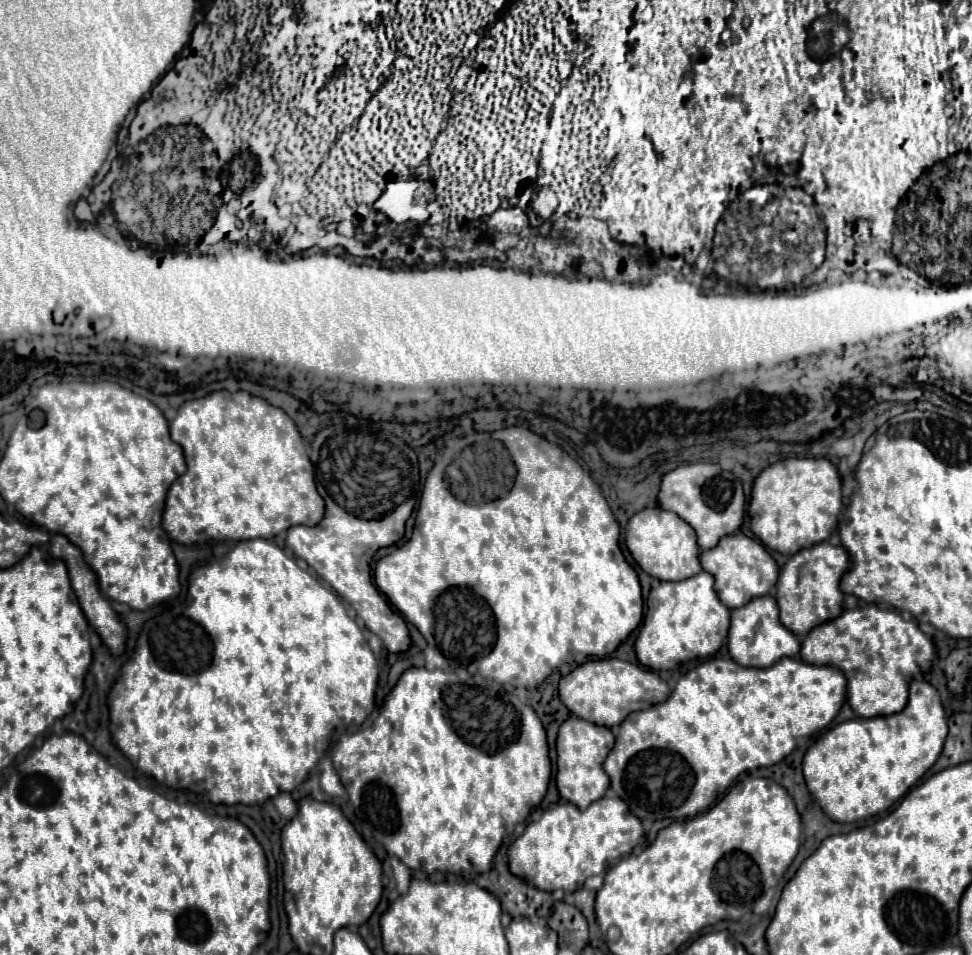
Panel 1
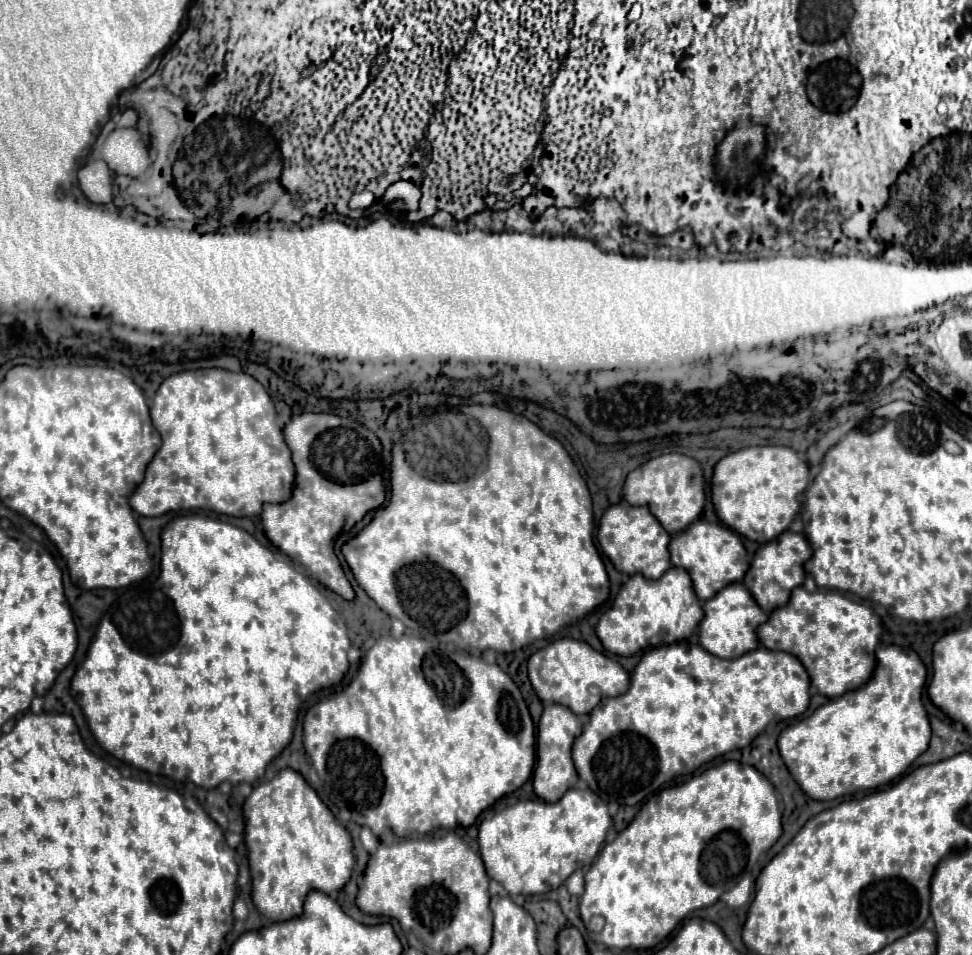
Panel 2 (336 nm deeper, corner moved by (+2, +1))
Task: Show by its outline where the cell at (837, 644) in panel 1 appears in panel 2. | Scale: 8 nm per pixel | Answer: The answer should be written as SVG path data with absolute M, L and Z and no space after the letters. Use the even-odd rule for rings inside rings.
M803 586L795 588L789 604L775 610L767 624L759 626L759 642L769 650L797 656L813 678L811 682L827 698L839 698L847 690L863 688L871 680L881 636L883 624L869 606L837 592L807 592Z

